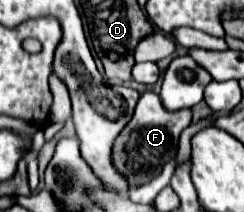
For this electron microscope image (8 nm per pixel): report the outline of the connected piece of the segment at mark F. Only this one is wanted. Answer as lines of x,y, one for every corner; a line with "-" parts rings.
151,91
141,95
141,99
135,107
133,119
121,131
121,135
117,137
115,147
113,147
113,163
129,179
131,187
149,183
149,179
153,179
161,173
165,163
169,163
175,157
179,137
181,137
183,129
187,129
191,125
191,121
193,121
193,113
189,109
171,113
163,107
159,95
155,95

